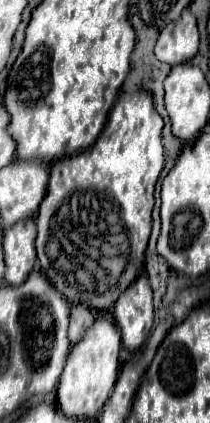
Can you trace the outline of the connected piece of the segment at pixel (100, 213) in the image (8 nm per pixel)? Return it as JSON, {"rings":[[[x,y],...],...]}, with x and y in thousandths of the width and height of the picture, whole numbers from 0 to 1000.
{"rings":[[[590,220],[524,262],[467,333],[429,352],[248,390],[229,452],[171,513],[171,593],[190,641],[324,716],[400,721],[448,735],[514,735],[676,645],[686,593],[724,541],[733,437],[781,395],[771,296],[771,277],[733,258],[714,220]]]}

